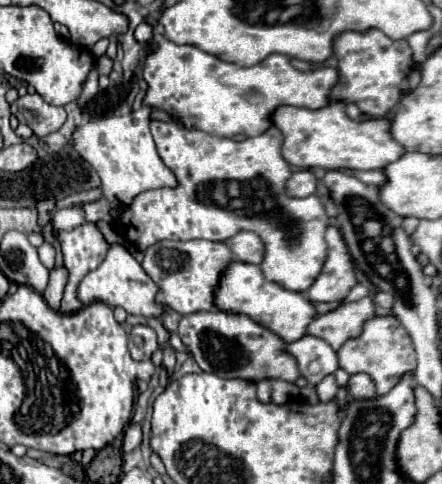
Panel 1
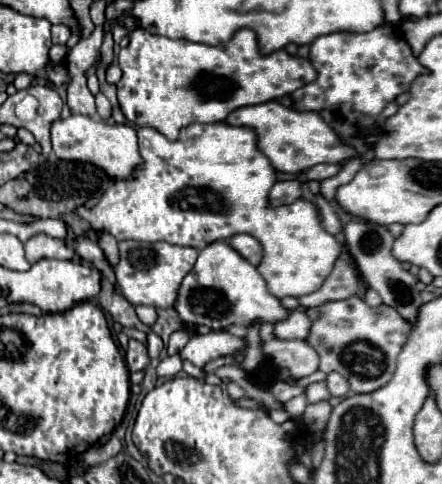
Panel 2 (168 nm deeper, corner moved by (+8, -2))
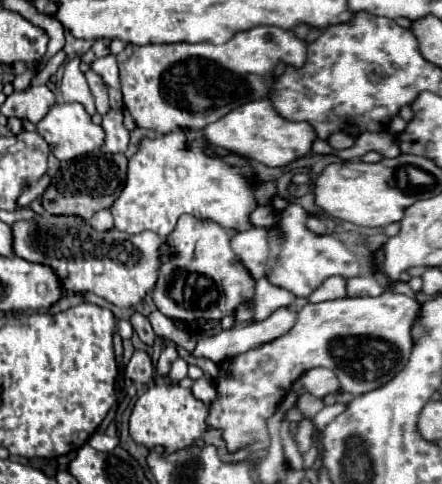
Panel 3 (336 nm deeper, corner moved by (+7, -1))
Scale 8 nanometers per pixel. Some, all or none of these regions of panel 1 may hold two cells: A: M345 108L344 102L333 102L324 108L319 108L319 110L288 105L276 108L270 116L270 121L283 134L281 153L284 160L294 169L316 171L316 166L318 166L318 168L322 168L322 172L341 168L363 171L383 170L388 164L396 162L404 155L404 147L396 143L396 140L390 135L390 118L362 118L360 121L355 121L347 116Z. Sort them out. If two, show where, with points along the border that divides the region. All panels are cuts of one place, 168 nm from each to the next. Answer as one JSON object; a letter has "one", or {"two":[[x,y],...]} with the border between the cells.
{"A":"one"}

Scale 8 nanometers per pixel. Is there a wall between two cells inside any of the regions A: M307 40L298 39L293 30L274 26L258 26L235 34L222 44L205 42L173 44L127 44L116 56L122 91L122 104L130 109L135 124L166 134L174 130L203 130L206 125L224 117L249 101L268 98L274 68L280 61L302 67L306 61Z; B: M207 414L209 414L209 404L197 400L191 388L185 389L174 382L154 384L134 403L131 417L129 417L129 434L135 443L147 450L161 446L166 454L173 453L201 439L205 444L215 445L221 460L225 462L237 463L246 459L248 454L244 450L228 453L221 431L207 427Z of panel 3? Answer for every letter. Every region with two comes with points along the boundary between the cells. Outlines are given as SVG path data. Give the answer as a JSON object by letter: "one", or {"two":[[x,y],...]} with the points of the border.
{"A":"one","B":"one"}

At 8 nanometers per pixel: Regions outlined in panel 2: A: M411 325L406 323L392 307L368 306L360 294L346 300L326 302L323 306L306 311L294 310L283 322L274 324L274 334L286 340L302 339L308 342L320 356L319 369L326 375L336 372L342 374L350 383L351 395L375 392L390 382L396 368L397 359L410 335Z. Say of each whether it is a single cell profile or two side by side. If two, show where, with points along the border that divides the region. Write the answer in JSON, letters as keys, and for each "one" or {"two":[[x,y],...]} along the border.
{"A":{"two":[[305,311],[311,321],[311,327],[309,333],[304,338]]}}

